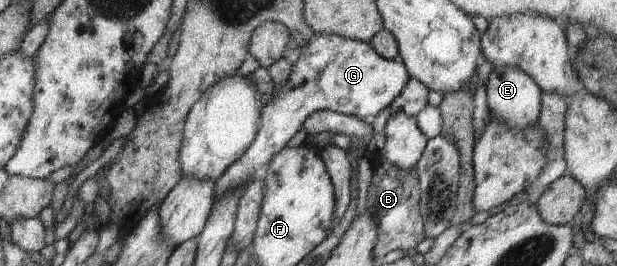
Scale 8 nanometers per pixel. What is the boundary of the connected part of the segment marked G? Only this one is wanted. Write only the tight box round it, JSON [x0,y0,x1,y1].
[213,33,409,210]

